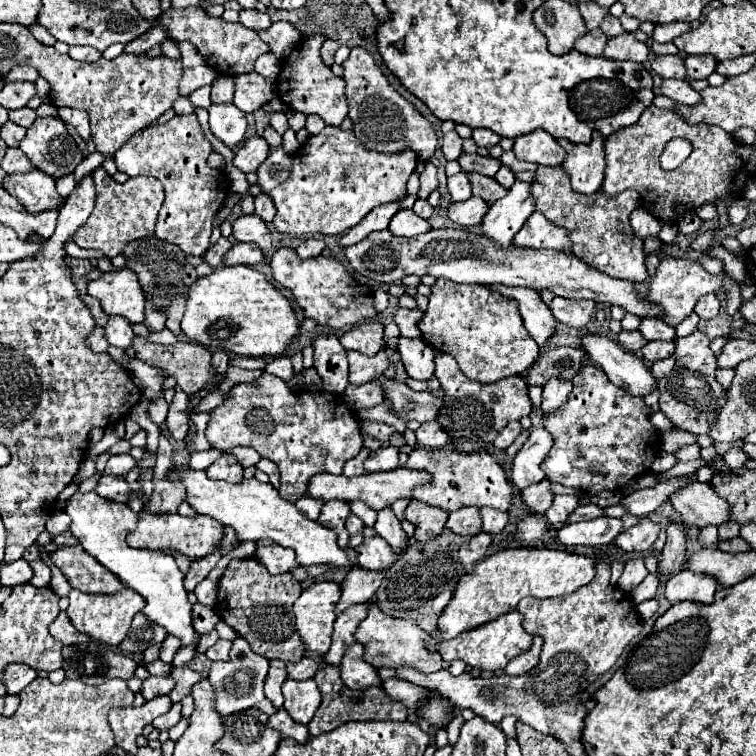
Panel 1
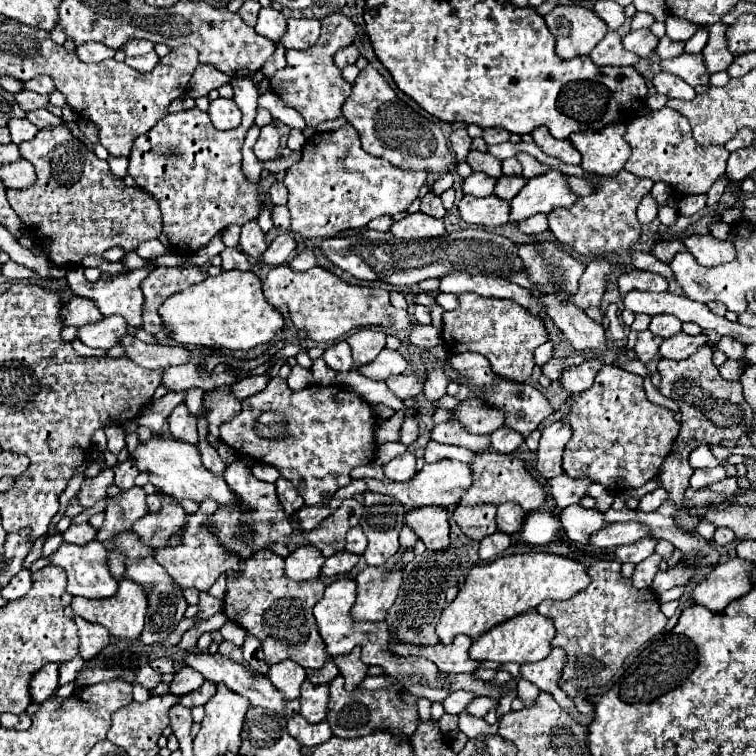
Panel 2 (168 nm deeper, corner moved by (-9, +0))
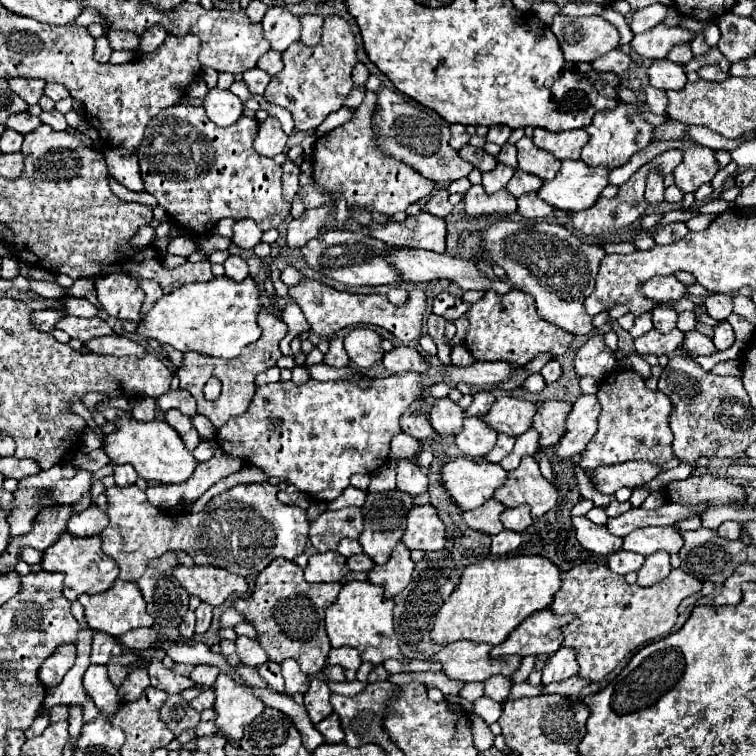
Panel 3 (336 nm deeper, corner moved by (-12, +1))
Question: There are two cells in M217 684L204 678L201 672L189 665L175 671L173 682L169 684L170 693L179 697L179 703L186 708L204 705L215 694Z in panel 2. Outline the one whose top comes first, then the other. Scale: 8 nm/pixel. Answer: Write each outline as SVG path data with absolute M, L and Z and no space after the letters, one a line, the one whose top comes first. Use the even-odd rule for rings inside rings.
M185 665L178 672L175 671L173 682L169 684L170 693L178 697L183 696L183 694L189 694L200 688L205 680L206 678L204 678L201 672L197 672L189 665Z
M205 680L204 683L189 694L183 694L179 697L179 703L186 708L193 708L193 706L204 705L215 694L217 684L215 682Z

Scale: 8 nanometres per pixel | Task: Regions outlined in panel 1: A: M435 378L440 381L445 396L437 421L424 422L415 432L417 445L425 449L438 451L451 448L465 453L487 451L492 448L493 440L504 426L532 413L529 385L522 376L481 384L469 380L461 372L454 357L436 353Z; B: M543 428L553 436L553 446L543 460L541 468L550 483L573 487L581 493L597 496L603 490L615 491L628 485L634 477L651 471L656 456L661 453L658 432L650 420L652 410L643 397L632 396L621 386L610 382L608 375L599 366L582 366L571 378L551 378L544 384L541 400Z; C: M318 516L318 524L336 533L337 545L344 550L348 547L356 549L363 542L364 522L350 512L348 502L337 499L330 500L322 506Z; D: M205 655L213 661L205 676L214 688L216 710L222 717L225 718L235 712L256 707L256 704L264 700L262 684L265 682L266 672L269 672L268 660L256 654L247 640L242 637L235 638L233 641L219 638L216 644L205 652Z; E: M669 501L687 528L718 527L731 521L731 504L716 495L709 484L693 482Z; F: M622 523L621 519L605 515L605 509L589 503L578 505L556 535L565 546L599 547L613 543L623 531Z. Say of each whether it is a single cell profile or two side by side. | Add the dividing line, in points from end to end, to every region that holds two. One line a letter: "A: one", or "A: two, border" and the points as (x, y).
A: two, border (437, 421), (447, 434), (450, 447)
B: two, border (571, 380), (572, 389), (563, 403), (543, 414)
C: two, border (350, 512), (344, 523), (344, 527), (348, 532), (348, 545)
D: two, border (232, 641), (230, 656), (227, 660), (213, 661)
E: one
F: two, border (604, 515), (585, 520), (566, 524)

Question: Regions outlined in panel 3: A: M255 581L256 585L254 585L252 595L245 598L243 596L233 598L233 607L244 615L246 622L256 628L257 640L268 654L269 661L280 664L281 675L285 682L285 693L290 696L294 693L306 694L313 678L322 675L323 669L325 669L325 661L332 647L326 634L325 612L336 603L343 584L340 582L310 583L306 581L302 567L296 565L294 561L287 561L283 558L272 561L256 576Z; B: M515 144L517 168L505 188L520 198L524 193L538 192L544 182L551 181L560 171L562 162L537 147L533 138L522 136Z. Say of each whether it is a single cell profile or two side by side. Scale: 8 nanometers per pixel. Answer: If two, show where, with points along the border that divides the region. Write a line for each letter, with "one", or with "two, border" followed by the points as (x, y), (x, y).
A: two, border (280, 664), (286, 658), (292, 658), (305, 674), (313, 677)
B: two, border (517, 168), (535, 174), (545, 181)

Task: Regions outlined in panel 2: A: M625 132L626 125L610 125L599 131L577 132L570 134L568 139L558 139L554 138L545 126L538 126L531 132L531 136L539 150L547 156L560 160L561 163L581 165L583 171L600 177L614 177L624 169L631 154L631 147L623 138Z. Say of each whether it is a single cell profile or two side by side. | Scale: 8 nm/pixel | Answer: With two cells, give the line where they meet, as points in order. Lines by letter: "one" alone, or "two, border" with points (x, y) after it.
A: two, border (568, 139), (581, 157), (580, 164)

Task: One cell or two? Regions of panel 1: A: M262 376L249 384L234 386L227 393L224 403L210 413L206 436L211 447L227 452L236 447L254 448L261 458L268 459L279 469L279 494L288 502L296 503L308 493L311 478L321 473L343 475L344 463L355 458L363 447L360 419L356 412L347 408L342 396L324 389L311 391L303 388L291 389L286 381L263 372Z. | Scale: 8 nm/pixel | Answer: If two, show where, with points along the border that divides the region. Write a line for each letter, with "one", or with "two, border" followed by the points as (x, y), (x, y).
A: one

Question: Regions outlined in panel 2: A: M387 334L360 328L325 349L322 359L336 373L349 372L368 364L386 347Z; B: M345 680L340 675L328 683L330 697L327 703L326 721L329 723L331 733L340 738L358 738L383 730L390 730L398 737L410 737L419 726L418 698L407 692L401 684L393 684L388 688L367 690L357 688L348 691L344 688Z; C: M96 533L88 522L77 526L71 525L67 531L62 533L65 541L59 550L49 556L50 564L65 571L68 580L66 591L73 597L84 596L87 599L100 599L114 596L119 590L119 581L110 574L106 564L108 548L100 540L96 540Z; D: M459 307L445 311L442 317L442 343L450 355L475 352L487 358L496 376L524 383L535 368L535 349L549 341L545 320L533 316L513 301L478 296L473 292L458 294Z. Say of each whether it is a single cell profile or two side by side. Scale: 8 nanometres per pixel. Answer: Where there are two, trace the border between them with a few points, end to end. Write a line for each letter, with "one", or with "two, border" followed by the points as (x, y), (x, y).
A: two, border (345, 338), (350, 347), (352, 360), (356, 366)
B: one
C: two, border (95, 539), (83, 545), (64, 542)
D: one

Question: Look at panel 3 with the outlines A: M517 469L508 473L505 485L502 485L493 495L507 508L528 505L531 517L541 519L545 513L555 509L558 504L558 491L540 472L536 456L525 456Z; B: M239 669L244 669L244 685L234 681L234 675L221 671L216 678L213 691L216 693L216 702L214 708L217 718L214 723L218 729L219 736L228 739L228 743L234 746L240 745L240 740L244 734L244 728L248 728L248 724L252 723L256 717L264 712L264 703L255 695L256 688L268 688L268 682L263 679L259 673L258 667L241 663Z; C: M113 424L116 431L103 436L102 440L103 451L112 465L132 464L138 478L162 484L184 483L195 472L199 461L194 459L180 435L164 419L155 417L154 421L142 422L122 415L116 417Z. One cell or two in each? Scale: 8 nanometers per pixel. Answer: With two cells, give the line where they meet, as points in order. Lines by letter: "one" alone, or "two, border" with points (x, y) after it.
A: one
B: one
C: one

